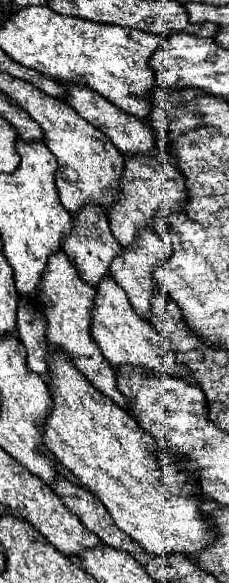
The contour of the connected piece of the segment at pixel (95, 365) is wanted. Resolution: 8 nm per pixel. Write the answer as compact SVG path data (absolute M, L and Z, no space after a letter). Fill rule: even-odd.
M63 251L49 257L47 269L43 273L37 301L43 305L43 313L47 319L47 341L55 351L65 353L69 361L91 381L93 387L97 387L103 395L111 397L119 407L129 409L129 399L123 397L117 389L117 373L107 363L103 353L99 351L99 345L95 343L91 335L91 321L93 321L93 307L95 307L95 295L97 289L83 283L81 277L75 273L73 263L67 259Z

